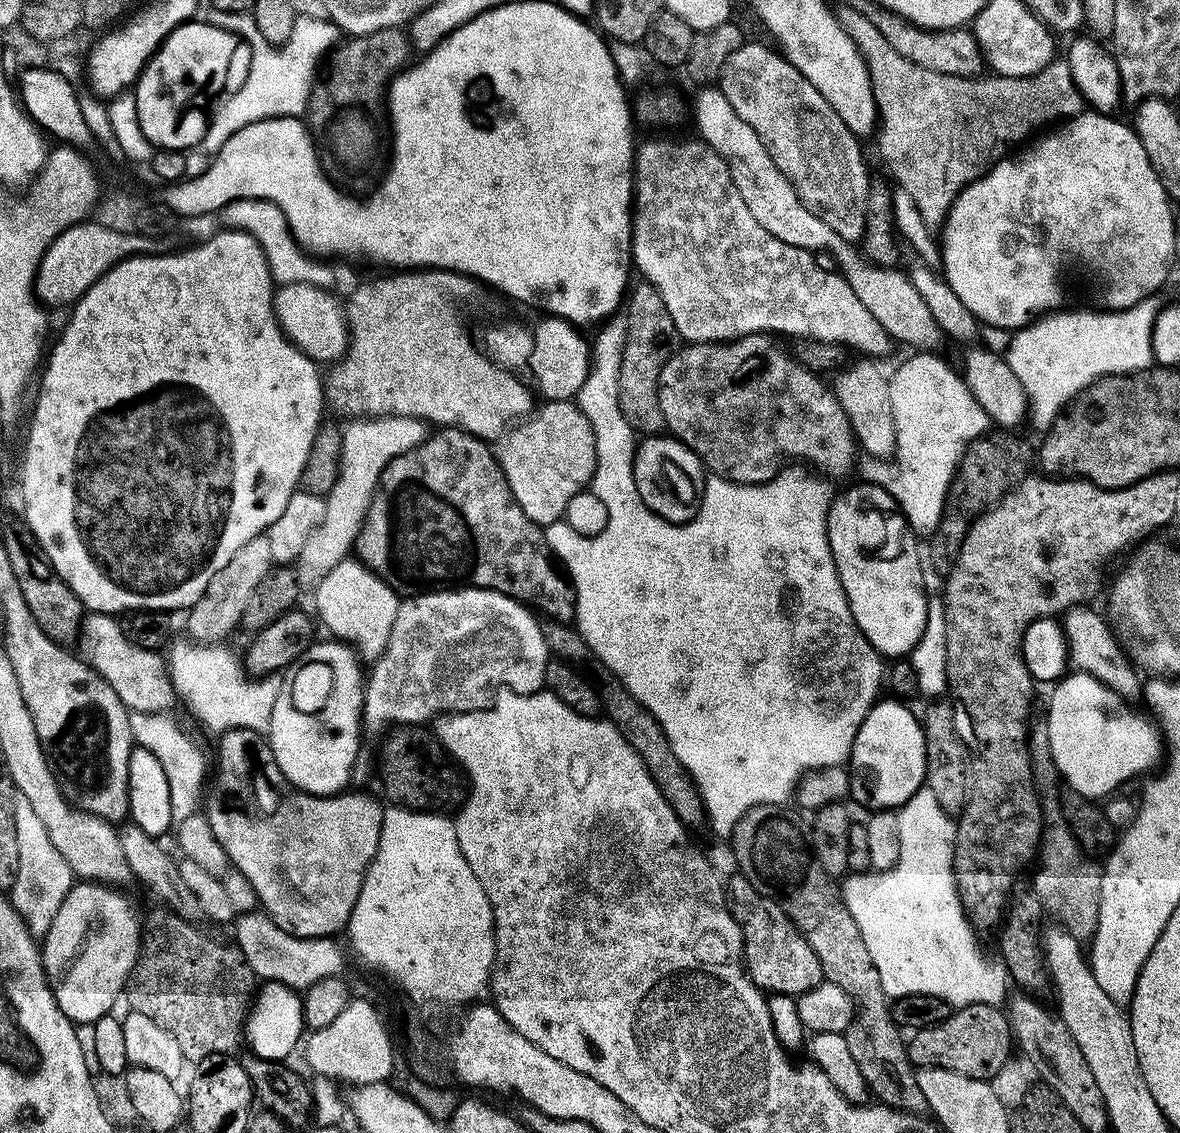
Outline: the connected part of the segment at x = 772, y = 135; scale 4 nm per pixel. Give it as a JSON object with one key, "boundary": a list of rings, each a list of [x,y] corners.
{"boundary":[[[746,42],[741,48],[734,50],[734,54],[730,54],[724,72],[720,75],[718,87],[721,92],[726,94],[726,102],[730,102],[730,106],[734,106],[734,114],[738,114],[738,118],[742,118],[742,122],[746,122],[746,126],[750,126],[754,130],[754,134],[758,134],[758,138],[762,138],[770,158],[774,158],[774,166],[778,166],[778,170],[782,170],[782,174],[786,174],[786,178],[794,186],[797,198],[804,203],[806,210],[818,214],[822,218],[822,222],[826,222],[826,226],[830,226],[830,230],[837,232],[843,240],[859,241],[863,237],[864,223],[868,217],[868,189],[870,187],[868,168],[864,165],[864,156],[860,153],[859,146],[856,145],[858,143],[857,137],[843,124],[826,98],[795,69],[795,66],[785,56],[780,55],[775,47],[769,46],[767,48],[764,44],[752,44],[752,42]]]}

